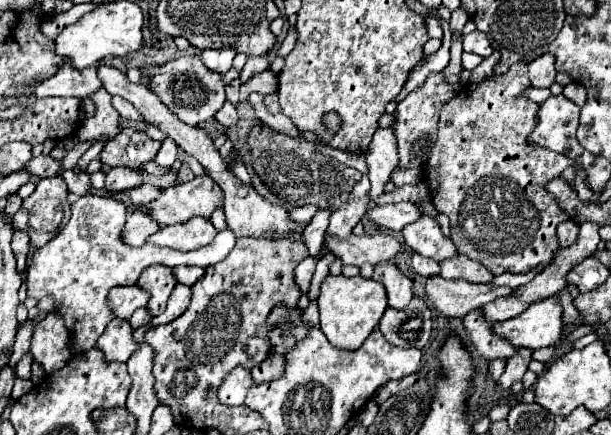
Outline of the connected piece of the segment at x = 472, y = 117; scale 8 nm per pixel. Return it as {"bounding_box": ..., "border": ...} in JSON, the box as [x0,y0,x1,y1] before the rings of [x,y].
{"bounding_box":[426,64,593,274],"border":[[[512,64],[510,70],[502,76],[490,76],[484,82],[464,86],[452,100],[448,100],[440,112],[438,140],[426,164],[426,176],[430,182],[434,206],[450,218],[450,238],[456,244],[458,252],[478,260],[492,274],[504,272],[530,272],[536,266],[546,266],[552,262],[560,250],[556,226],[562,220],[568,220],[568,214],[562,212],[544,186],[554,176],[560,176],[566,168],[572,168],[575,174],[575,188],[578,198],[589,201],[593,191],[586,183],[586,172],[582,166],[558,152],[546,150],[530,142],[530,132],[538,126],[538,104],[526,96],[530,88],[528,64]]]}

